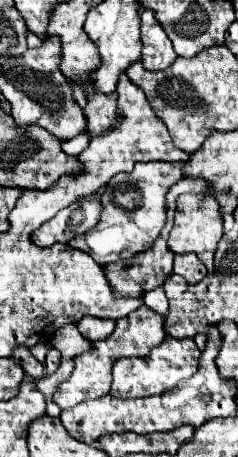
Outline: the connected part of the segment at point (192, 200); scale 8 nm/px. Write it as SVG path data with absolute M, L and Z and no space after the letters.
M182 194L176 202L176 216L174 216L174 228L168 238L168 246L176 254L194 252L200 262L208 268L208 272L214 272L214 252L218 246L218 240L222 238L222 212L220 204L212 194Z

